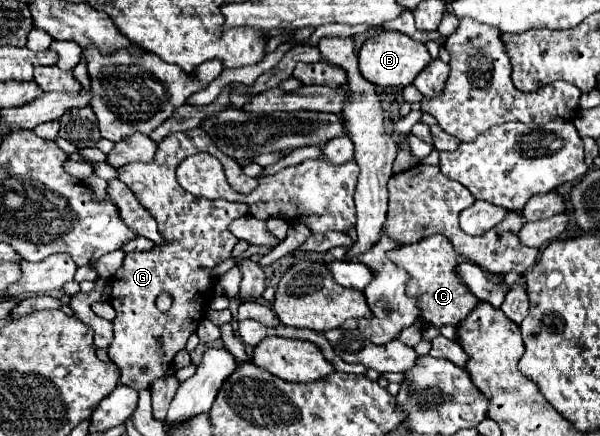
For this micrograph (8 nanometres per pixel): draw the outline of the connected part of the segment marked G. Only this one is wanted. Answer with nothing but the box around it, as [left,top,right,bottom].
[107,127,257,391]

